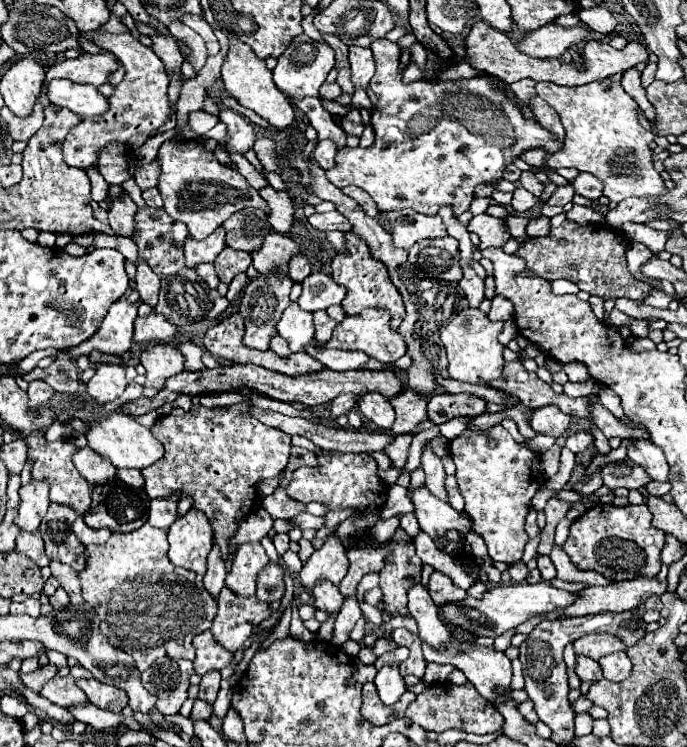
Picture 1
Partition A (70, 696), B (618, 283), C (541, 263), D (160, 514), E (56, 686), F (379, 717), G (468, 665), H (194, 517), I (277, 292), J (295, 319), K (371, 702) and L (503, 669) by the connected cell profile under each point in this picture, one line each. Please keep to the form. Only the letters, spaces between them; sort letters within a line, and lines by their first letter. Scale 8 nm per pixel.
A E
B C
D
F K
G L
H
I
J

